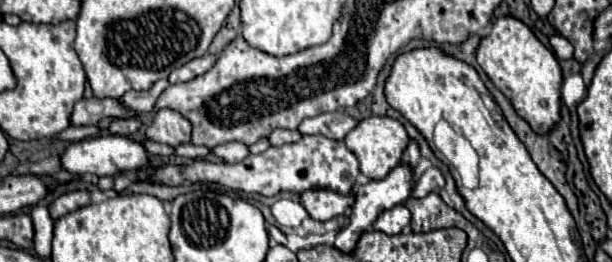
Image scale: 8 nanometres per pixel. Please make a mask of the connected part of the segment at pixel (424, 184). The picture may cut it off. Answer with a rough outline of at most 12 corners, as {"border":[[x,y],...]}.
{"border":[[430,167],[412,187],[412,197],[426,197],[444,187],[444,177]]}

